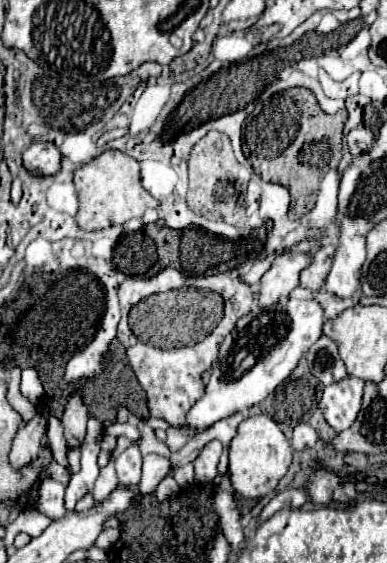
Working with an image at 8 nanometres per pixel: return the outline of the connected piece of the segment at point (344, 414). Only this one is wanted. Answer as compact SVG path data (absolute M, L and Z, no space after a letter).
M346 376L330 386L324 386L320 410L326 422L336 432L350 428L354 418L358 416L360 402L362 402L362 388L364 382L354 376Z

